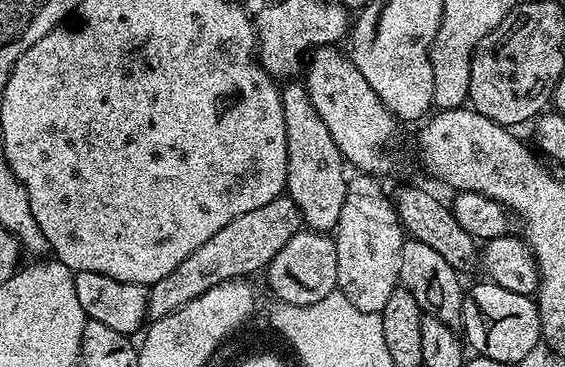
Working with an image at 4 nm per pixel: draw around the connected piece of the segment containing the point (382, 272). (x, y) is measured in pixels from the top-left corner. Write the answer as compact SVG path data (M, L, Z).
M354 174L348 181L339 221L333 230L336 241L338 290L357 309L380 314L391 293L399 285L400 258L405 240L404 227L398 219L396 204L371 175Z

